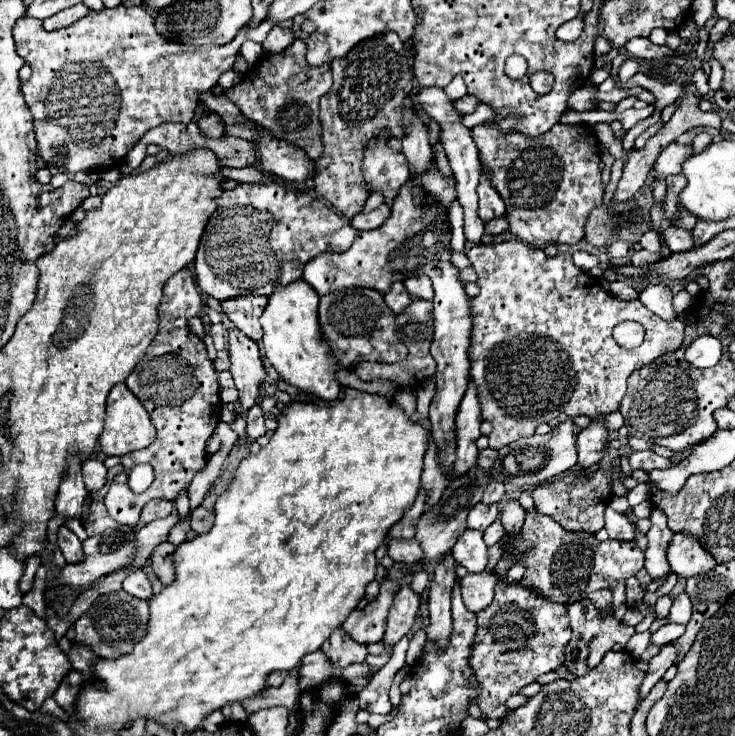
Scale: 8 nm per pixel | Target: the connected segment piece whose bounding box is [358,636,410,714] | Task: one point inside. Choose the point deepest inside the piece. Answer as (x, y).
(374, 698)

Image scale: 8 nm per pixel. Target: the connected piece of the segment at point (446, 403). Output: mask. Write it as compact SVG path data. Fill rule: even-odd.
M438 170L426 172L420 176L420 180L414 180L428 192L428 196L434 196L438 202L436 208L416 208L412 202L412 180L400 188L400 194L396 196L392 204L390 218L382 224L382 228L360 232L354 240L354 244L342 252L332 254L324 252L308 262L308 268L304 268L304 280L320 294L326 296L334 290L344 288L372 288L382 294L390 290L390 286L398 280L404 280L412 274L426 274L432 280L434 286L434 340L432 340L432 356L438 364L436 372L436 394L430 404L430 422L432 422L432 438L436 440L440 448L440 464L444 464L444 472L448 478L454 478L452 464L456 460L454 456L454 416L458 410L458 404L468 388L468 342L470 342L470 330L472 330L472 318L470 318L470 306L468 296L464 294L464 284L458 280L458 268L452 266L450 256L450 224L446 224L446 208L456 198L454 180L446 180Z

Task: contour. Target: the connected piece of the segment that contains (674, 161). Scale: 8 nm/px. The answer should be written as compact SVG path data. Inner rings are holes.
M670 144L668 148L664 148L652 166L654 180L662 180L672 174L680 174L682 162L684 162L684 158L688 158L688 154L692 154L692 148L688 148L688 146Z

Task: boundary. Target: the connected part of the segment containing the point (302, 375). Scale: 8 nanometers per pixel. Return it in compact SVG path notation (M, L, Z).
M296 280L288 286L276 288L270 296L264 314L260 316L260 324L264 328L264 352L268 362L278 370L280 378L294 386L298 392L308 394L316 400L332 402L340 396L340 382L336 378L338 370L336 360L332 360L332 350L328 342L322 338L318 324L318 294L304 282Z

